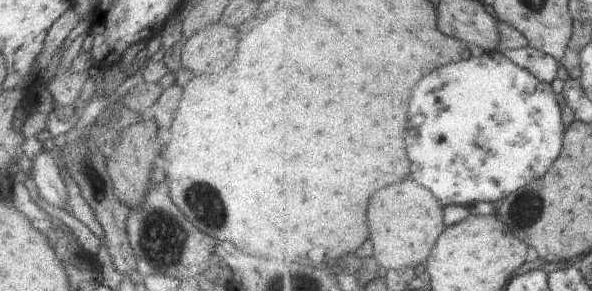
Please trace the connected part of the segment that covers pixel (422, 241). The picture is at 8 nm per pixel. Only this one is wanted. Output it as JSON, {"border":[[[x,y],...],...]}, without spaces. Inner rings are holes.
{"border":[[[415,180],[383,188],[383,192],[377,192],[371,198],[371,230],[377,244],[377,258],[387,270],[401,272],[411,270],[413,266],[419,267],[431,256],[447,227],[445,206],[441,200]]]}

